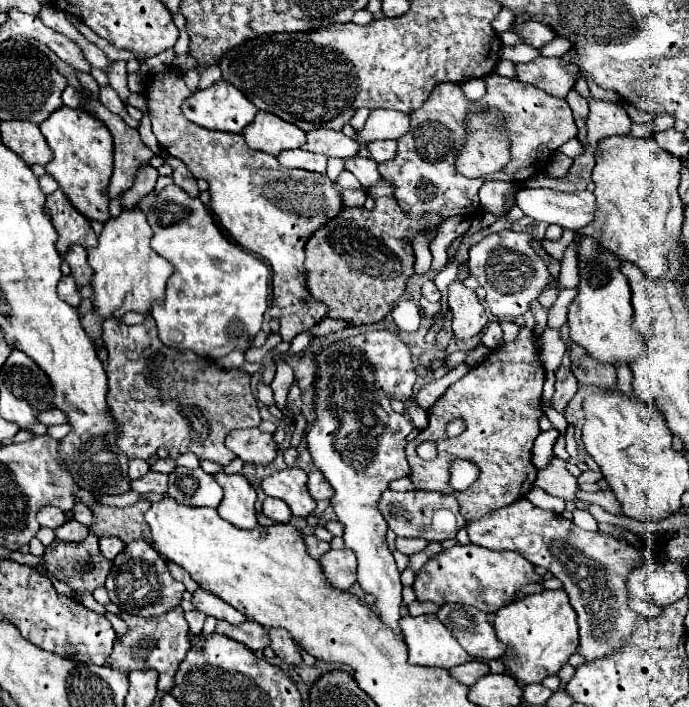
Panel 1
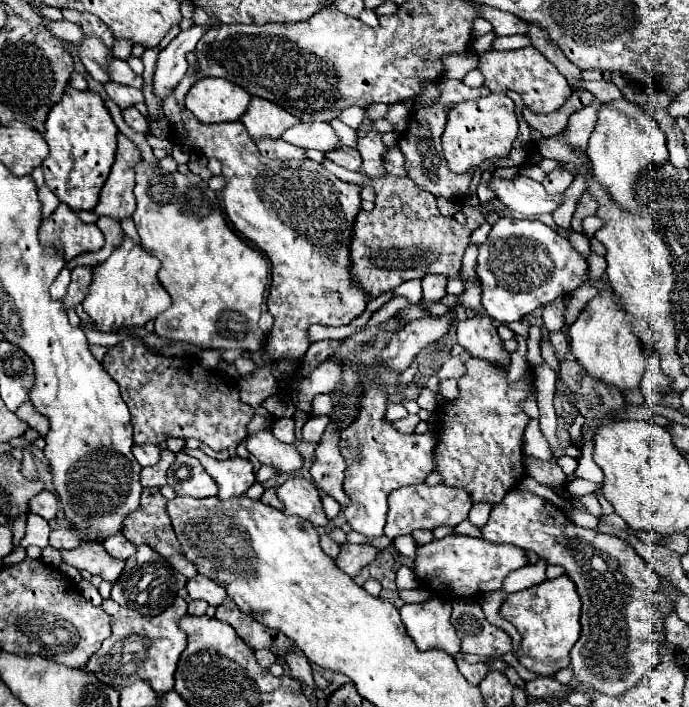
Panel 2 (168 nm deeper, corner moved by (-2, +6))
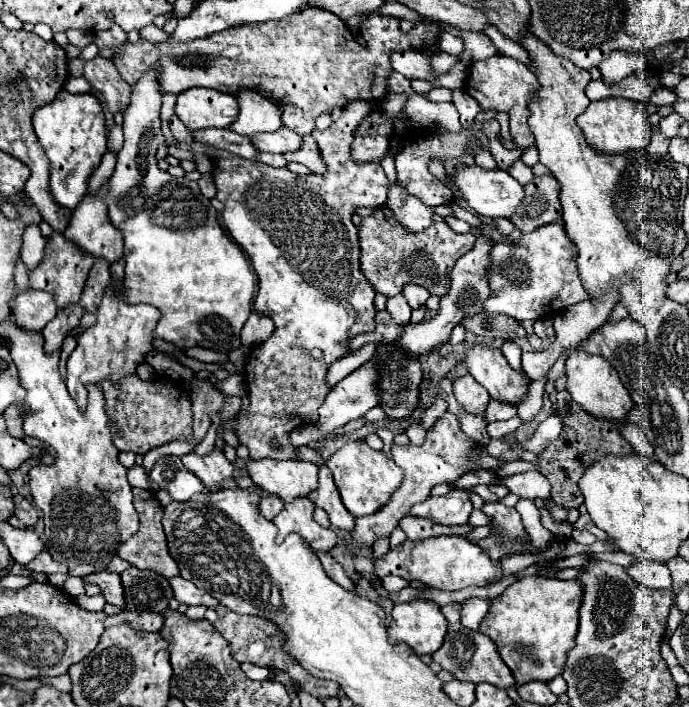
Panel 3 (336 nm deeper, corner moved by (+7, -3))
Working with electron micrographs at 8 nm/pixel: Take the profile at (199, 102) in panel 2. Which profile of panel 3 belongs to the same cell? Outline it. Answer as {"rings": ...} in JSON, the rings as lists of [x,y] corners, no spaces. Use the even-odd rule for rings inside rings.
{"rings":[[[191,88],[179,94],[175,114],[189,130],[229,128],[239,114],[239,104],[233,94],[211,88]]]}

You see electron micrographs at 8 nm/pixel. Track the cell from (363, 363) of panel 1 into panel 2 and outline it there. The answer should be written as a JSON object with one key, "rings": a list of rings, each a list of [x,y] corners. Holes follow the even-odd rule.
{"rings":[[[366,381],[366,393],[362,399],[358,419],[340,433],[340,451],[348,465],[344,491],[352,499],[352,503],[344,509],[344,515],[352,529],[366,535],[370,541],[384,535],[388,495],[394,489],[422,483],[428,477],[428,473],[434,471],[432,449],[436,445],[436,435],[396,433],[396,429],[392,429],[392,423],[384,421],[384,411],[386,395],[382,393],[382,387],[376,381]]]}

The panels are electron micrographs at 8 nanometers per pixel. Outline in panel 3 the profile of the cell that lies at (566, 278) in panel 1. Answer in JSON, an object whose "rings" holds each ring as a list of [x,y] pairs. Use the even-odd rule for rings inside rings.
{"rings":[[[605,98],[599,102],[591,102],[587,110],[577,118],[577,124],[583,130],[583,136],[595,152],[601,154],[625,154],[625,152],[637,152],[649,146],[649,122],[647,122],[647,110],[641,102],[633,102],[627,98]]]}

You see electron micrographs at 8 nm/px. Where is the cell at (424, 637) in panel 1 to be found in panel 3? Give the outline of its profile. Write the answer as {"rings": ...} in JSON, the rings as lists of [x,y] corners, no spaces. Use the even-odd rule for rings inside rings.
{"rings":[[[413,600],[395,604],[391,618],[389,640],[411,646],[419,656],[433,654],[443,644],[447,620],[435,602]]]}

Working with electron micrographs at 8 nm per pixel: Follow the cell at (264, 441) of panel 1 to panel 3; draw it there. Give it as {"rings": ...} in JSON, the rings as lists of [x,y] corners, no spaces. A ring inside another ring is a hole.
{"rings":[[[249,460],[247,472],[253,482],[269,492],[289,502],[297,496],[307,496],[317,488],[317,466],[313,462],[301,460]]]}

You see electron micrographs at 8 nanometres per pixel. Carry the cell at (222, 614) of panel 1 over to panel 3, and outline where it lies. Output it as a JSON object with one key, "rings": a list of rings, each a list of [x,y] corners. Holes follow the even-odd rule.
{"rings":[[[181,576],[171,578],[169,584],[171,584],[173,592],[175,592],[175,598],[181,604],[187,604],[187,606],[207,606],[207,608],[215,608],[219,604],[211,594],[207,594],[205,590],[197,588],[191,580],[185,580]]]}

